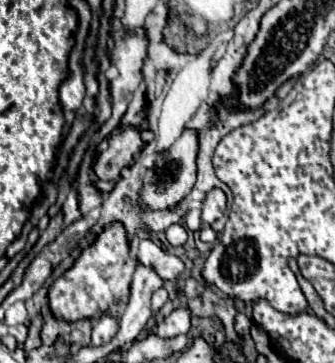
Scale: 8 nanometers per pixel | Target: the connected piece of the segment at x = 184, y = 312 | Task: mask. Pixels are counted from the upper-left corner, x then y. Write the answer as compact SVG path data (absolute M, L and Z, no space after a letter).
M175 309L171 315L167 315L159 325L157 325L157 335L163 337L163 339L171 339L171 337L177 337L181 333L189 333L189 323L191 319L191 313L189 309Z

